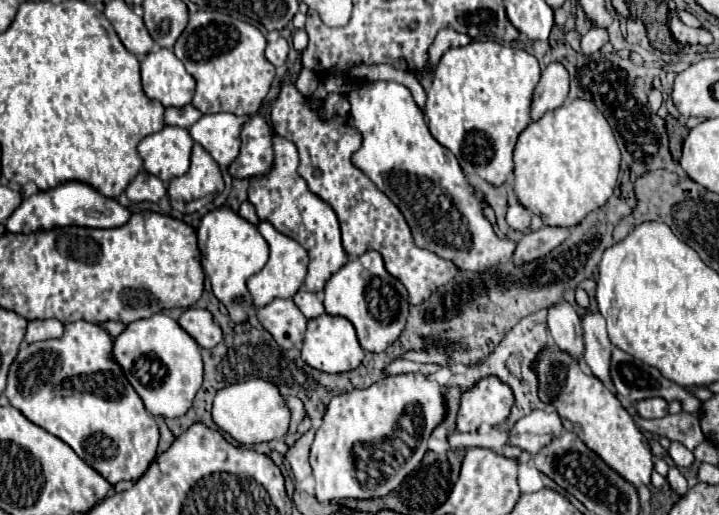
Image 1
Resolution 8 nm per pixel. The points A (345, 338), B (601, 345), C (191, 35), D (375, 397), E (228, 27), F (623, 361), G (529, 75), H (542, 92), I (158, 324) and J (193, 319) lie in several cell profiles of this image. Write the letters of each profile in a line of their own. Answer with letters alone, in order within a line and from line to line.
A
B
C E
D
F
G
H
I
J

